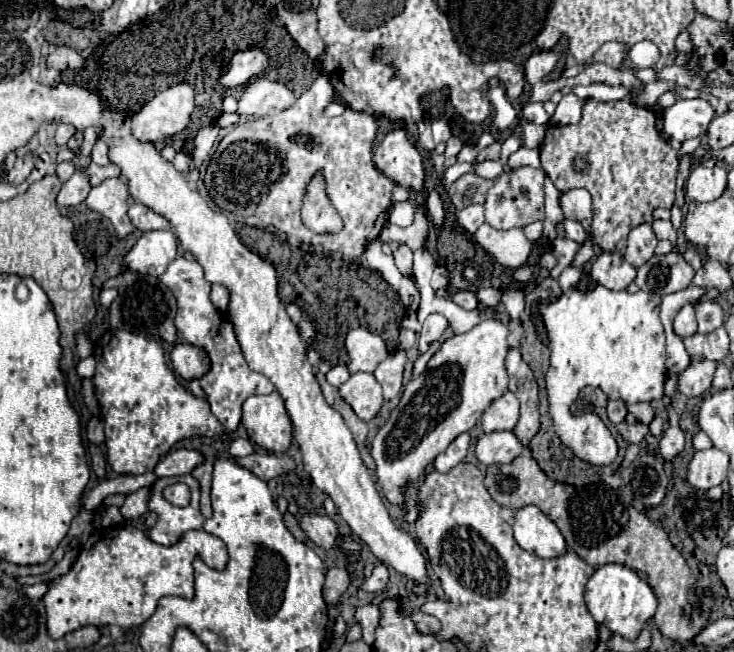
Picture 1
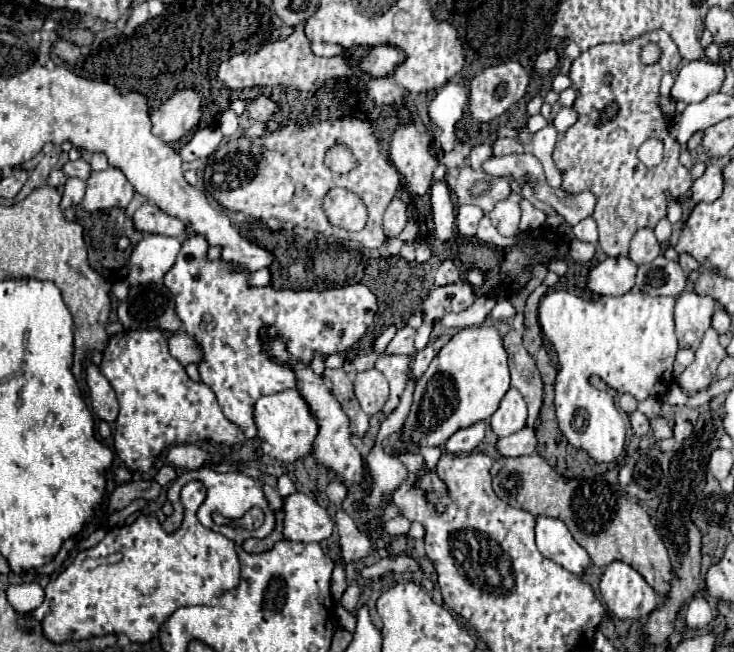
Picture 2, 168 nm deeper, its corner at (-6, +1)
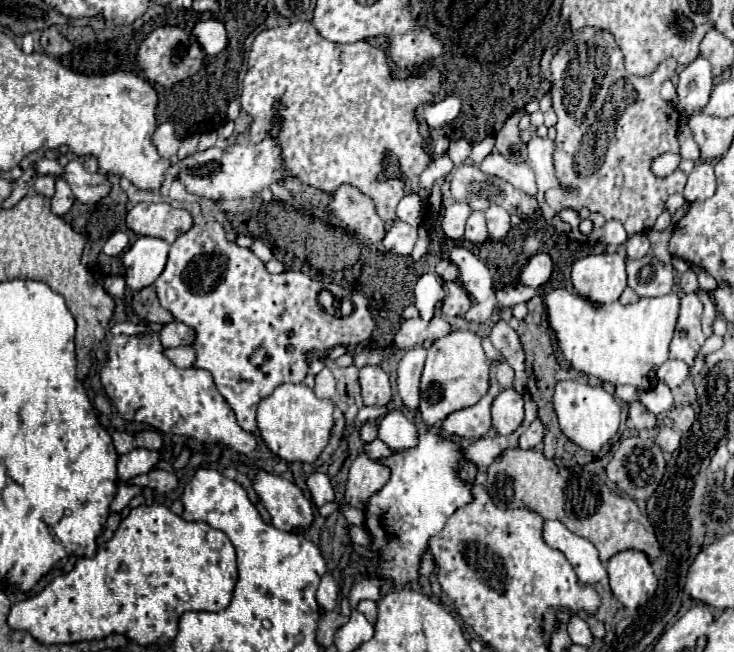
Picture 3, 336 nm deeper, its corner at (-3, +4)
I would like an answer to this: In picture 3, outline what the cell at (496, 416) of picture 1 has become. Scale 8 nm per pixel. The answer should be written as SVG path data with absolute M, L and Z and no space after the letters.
M502 390L492 404L492 426L498 434L512 434L524 420L524 400L514 390Z

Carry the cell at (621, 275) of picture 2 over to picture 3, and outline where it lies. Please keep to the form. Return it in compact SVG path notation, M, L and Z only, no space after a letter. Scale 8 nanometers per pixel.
M608 252L584 256L572 266L572 284L590 302L616 302L626 288L626 260Z

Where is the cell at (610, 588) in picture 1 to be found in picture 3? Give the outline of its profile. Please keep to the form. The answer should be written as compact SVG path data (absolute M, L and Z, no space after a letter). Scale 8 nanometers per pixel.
M624 550L612 556L608 560L608 576L614 598L626 608L646 604L658 586L652 562L638 550Z

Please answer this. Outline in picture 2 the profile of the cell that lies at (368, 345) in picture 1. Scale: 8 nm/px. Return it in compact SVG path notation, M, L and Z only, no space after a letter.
M405 325L403 329L397 331L397 335L393 337L385 353L387 355L407 355L413 351L413 339L415 339L415 331L409 325Z

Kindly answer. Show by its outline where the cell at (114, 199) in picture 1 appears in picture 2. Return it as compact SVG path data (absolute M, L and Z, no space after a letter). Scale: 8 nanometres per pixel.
M109 167L105 171L93 171L91 179L87 179L87 193L83 199L83 207L87 211L97 211L99 207L117 207L127 209L135 191L127 177Z

